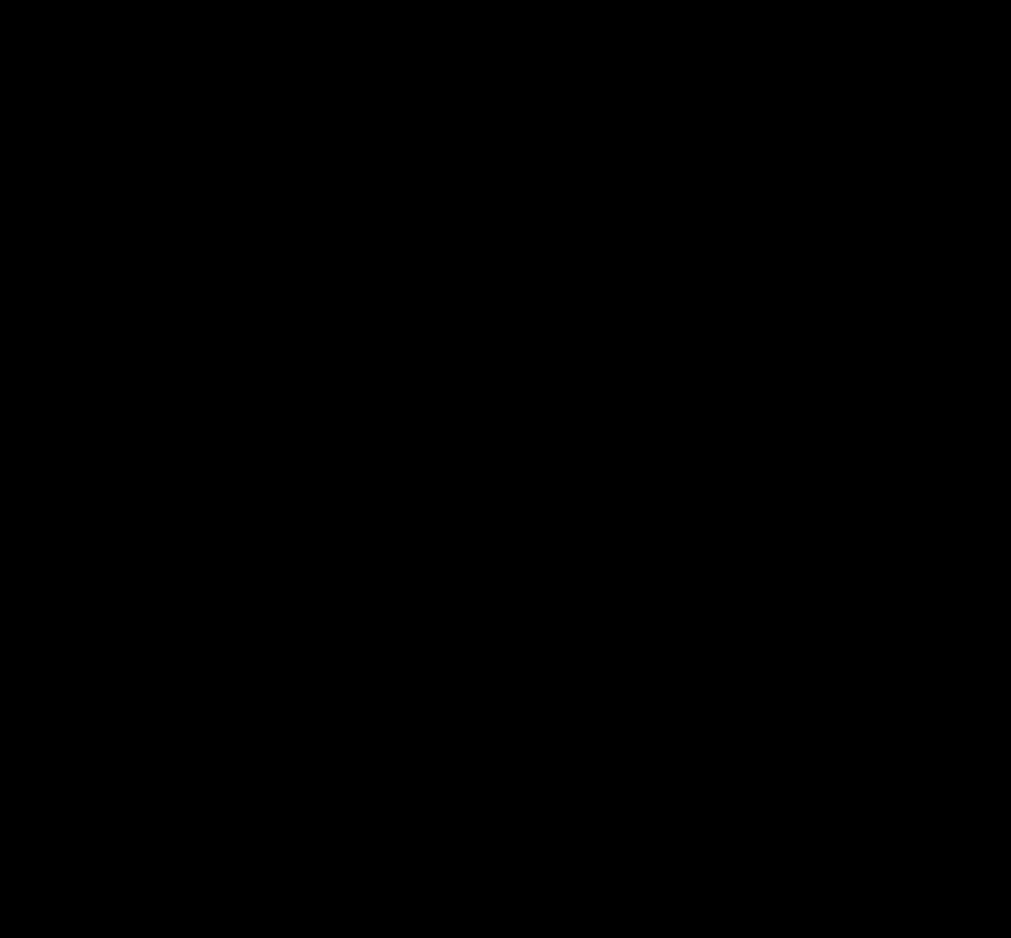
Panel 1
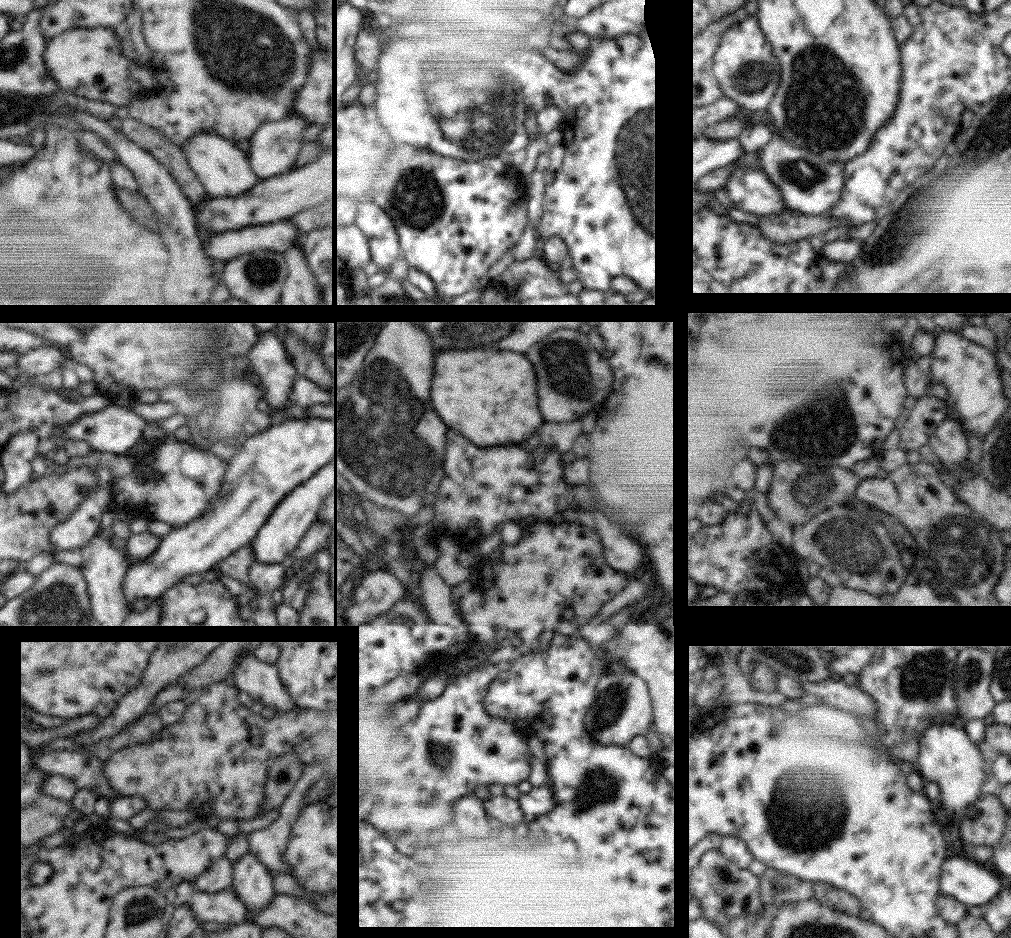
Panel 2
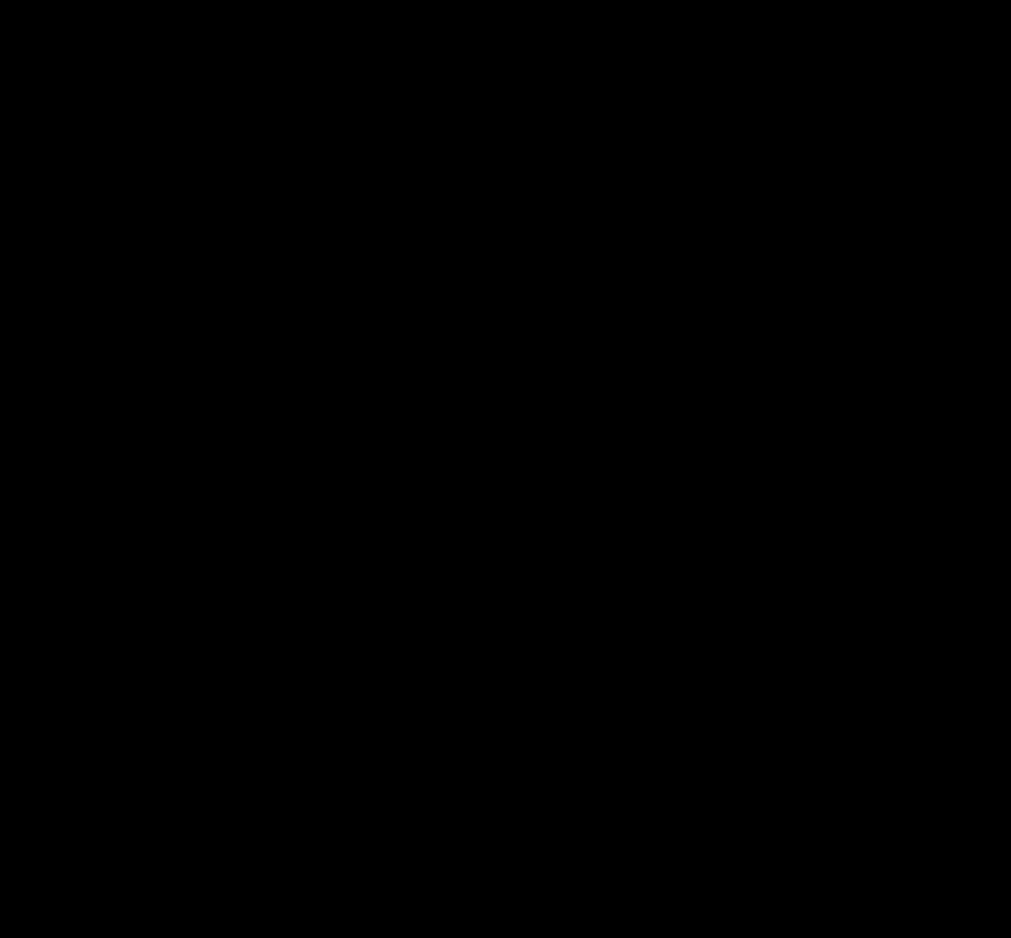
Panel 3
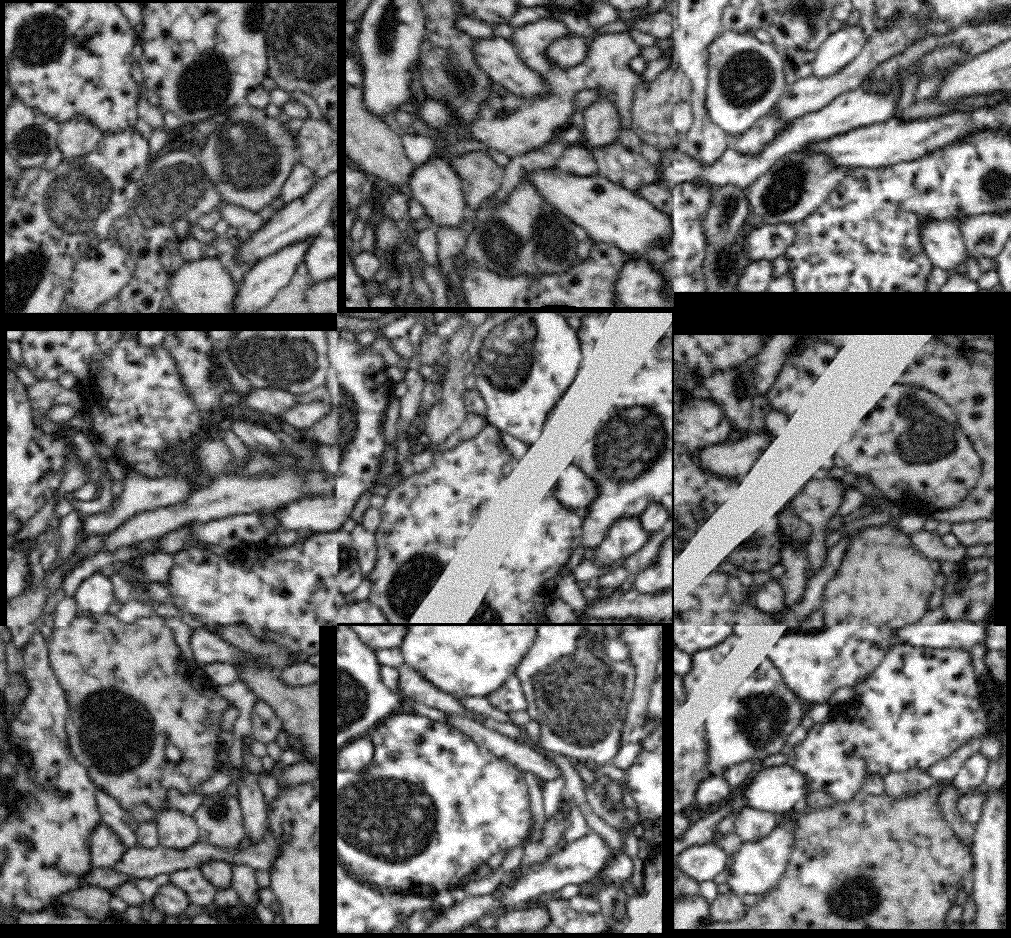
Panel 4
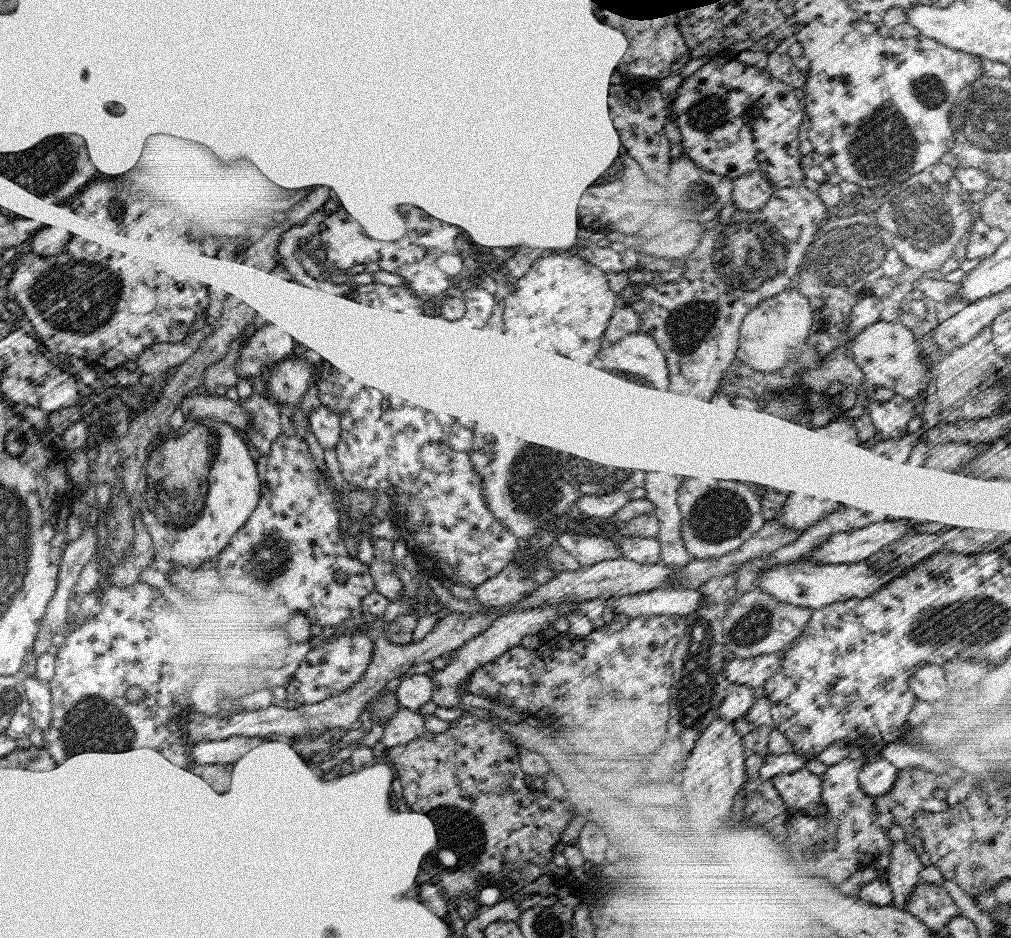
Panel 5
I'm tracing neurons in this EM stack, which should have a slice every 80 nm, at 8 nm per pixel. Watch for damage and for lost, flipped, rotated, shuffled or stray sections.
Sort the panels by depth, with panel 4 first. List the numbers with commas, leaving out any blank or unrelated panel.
4, 5, 2

